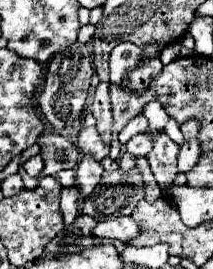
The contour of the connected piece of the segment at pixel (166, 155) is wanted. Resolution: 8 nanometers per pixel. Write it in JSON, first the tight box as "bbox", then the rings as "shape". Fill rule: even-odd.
{"bbox":[145,130,179,192],"shape":[[[147,130],[145,136],[149,136],[153,142],[151,152],[147,154],[147,160],[151,164],[151,172],[155,174],[155,180],[163,188],[163,192],[171,192],[173,180],[177,174],[179,146],[163,130],[161,132]]]}

